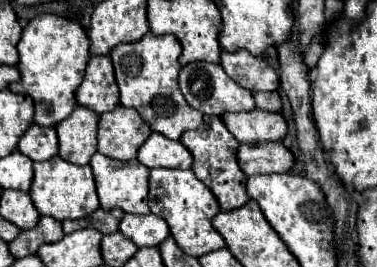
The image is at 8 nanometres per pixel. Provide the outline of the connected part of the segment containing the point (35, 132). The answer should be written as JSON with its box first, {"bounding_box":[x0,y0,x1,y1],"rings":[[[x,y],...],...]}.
{"bounding_box":[18,125,58,161],"rings":[[[30,125],[28,131],[20,137],[18,151],[32,161],[46,161],[58,153],[58,139],[54,127]]]}

